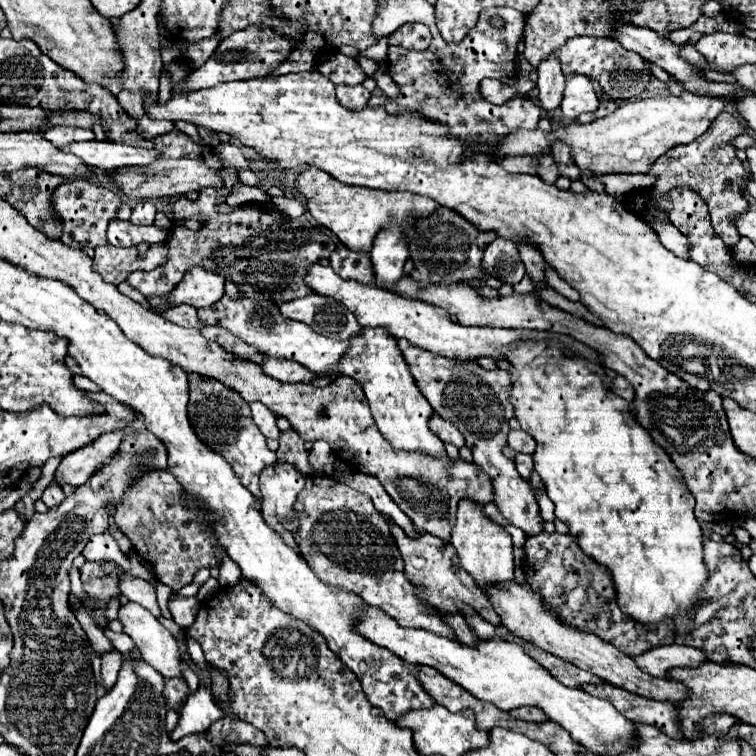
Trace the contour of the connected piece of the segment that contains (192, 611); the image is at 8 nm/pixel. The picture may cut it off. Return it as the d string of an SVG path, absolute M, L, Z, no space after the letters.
M176 597L176 599L168 601L168 609L172 613L172 619L182 629L188 629L188 625L194 621L198 607L200 607L200 601L196 597Z

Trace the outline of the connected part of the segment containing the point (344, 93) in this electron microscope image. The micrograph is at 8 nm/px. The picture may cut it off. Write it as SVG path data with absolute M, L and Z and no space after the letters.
M338 85L336 97L338 97L340 105L346 109L364 109L370 99L370 91L366 91L364 85L354 85L354 87Z

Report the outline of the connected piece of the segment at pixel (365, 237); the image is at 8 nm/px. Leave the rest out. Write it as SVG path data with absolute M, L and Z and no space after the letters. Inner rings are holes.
M306 167L296 179L296 191L306 199L306 207L318 225L330 229L348 249L368 253L374 241L374 235L388 223L396 223L410 237L412 229L406 225L408 215L414 219L424 219L428 213L436 211L436 203L428 197L420 197L408 191L378 191L366 187L346 187L340 181L332 179L328 173Z

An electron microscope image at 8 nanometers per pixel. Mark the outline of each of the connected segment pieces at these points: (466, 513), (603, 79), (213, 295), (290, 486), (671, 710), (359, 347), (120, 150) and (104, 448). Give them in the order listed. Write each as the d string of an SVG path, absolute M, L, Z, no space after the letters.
M462 499L458 503L458 515L456 515L456 527L452 533L450 543L454 545L460 567L468 571L476 583L484 589L488 583L508 581L514 577L514 557L512 557L512 539L506 533L506 529L494 521L490 521L482 513L480 503L472 503L470 499Z
M572 37L572 41L568 41L560 49L556 49L554 55L560 59L562 71L566 75L570 75L570 73L586 75L586 77L598 81L602 93L610 101L640 99L652 79L648 63L640 55L626 51L618 41L614 41L610 37L598 37L598 39L596 37Z
M200 265L188 269L184 281L170 293L172 305L192 305L196 309L216 303L224 295L224 277Z
M274 463L260 473L260 493L262 493L262 515L264 521L292 547L298 551L298 545L282 525L282 519L296 517L292 505L296 495L304 489L306 477L290 463Z
M586 683L580 689L594 697L610 701L630 721L648 723L672 739L682 739L682 733L678 729L680 719L674 703L654 701L654 699L650 701L646 697L628 693L624 689L616 689L614 685L608 685L608 683L598 683L598 685Z
M364 329L360 337L350 337L348 341L350 347L342 355L342 359L332 367L332 371L338 375L350 375L362 385L372 417L386 441L394 449L422 451L434 457L446 455L444 443L428 427L432 407L416 387L414 377L408 371L408 365L398 349L396 337L392 337L386 329Z
M86 141L86 143L72 143L66 147L60 147L66 153L74 153L84 163L112 171L112 169L128 169L128 167L144 167L146 163L158 159L156 149L142 149L142 147L130 147L122 143L106 143L106 141Z
M106 433L100 437L100 441L92 441L92 445L86 445L84 449L78 449L76 453L68 453L68 457L62 457L56 473L54 473L54 483L56 485L84 485L90 475L104 463L108 457L118 451L122 439L120 433Z

